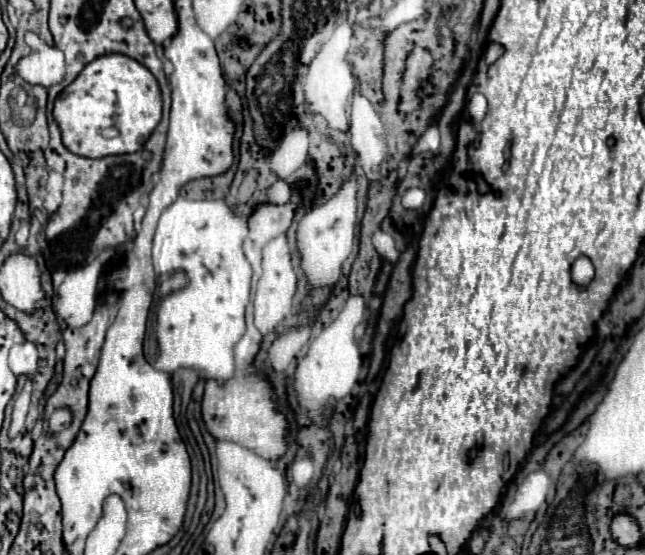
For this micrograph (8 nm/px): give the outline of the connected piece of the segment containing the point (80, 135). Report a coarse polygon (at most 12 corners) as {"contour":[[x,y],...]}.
{"contour":[[92,60],[54,102],[64,146],[132,154],[162,114],[156,78]]}

